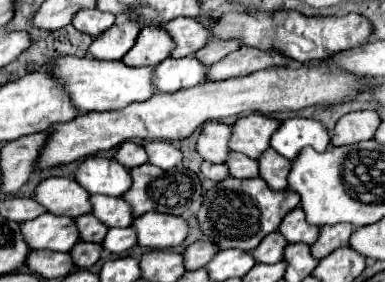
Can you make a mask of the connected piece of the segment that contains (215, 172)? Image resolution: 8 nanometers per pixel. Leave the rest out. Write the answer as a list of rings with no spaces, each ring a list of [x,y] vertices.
[[[206,161],[202,163],[202,173],[204,173],[204,177],[208,177],[212,181],[222,181],[228,177],[226,165],[214,165],[214,163],[206,163]]]

